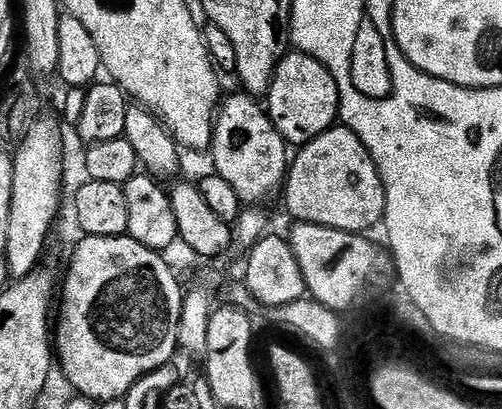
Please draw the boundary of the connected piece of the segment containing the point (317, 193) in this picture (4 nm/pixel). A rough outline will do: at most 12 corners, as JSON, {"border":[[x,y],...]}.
{"border":[[329,128],[284,181],[295,221],[383,223],[382,179],[355,132]]}

